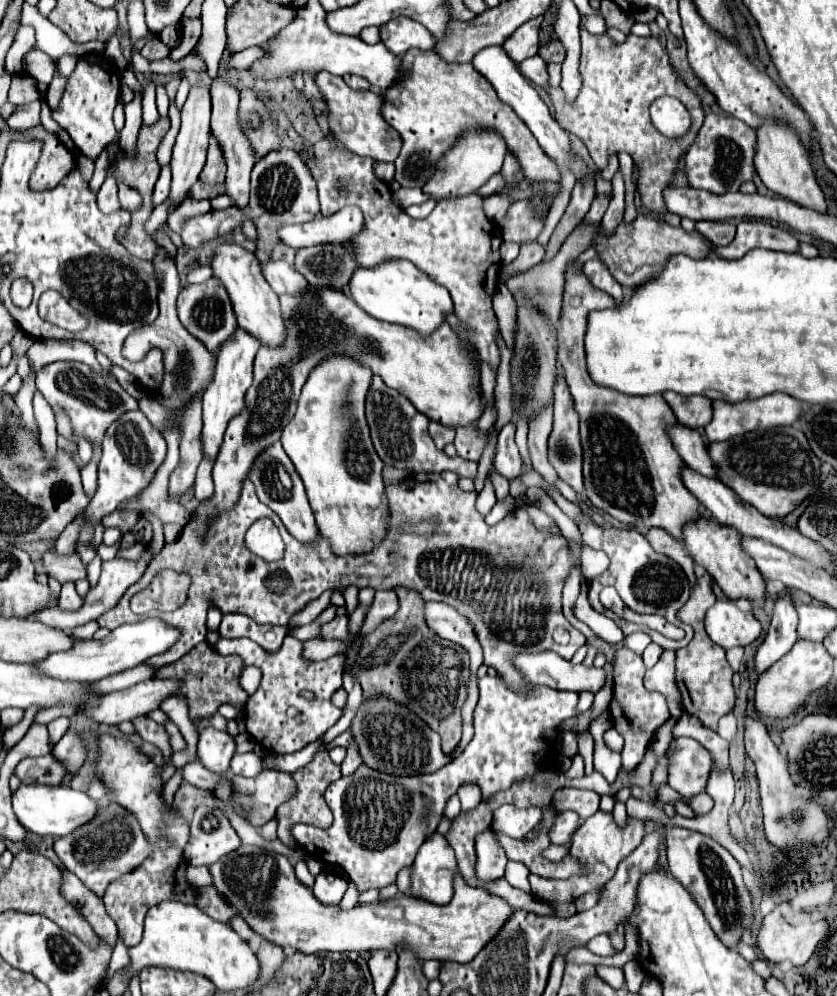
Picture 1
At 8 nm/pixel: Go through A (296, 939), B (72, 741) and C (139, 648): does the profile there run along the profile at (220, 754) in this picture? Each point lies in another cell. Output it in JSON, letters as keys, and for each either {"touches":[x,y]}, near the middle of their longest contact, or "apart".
{"A":"apart","B":"apart","C":"apart"}

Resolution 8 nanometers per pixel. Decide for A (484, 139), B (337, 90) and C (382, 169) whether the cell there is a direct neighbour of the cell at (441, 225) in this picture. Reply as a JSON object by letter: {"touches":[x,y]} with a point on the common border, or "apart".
{"A":{"touches":[456,197]},"B":{"touches":[360,155]},"C":{"touches":[376,175]}}

